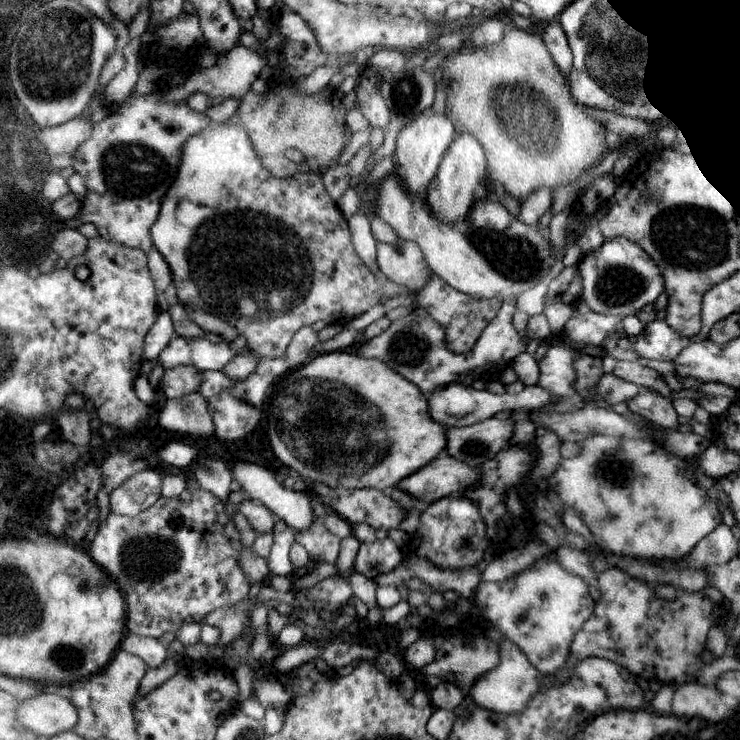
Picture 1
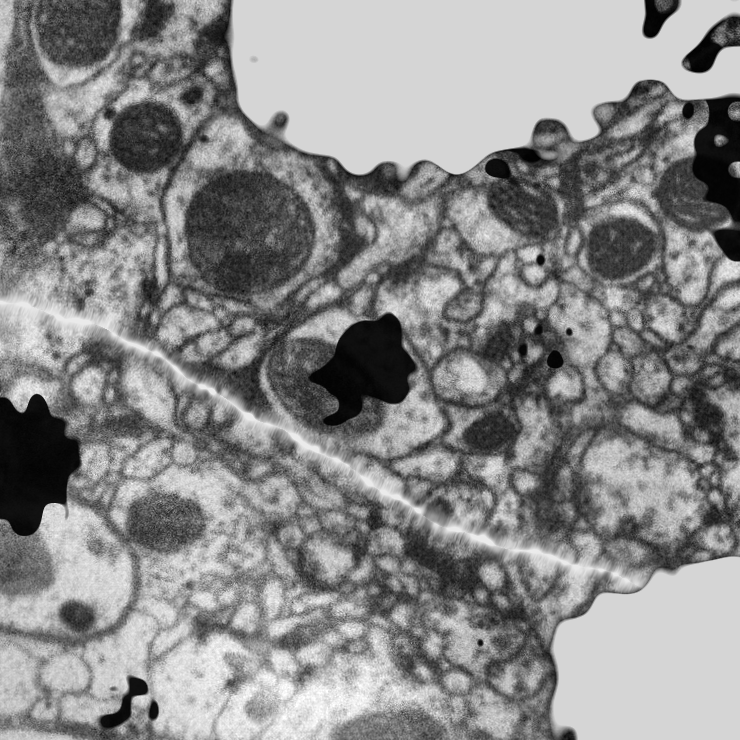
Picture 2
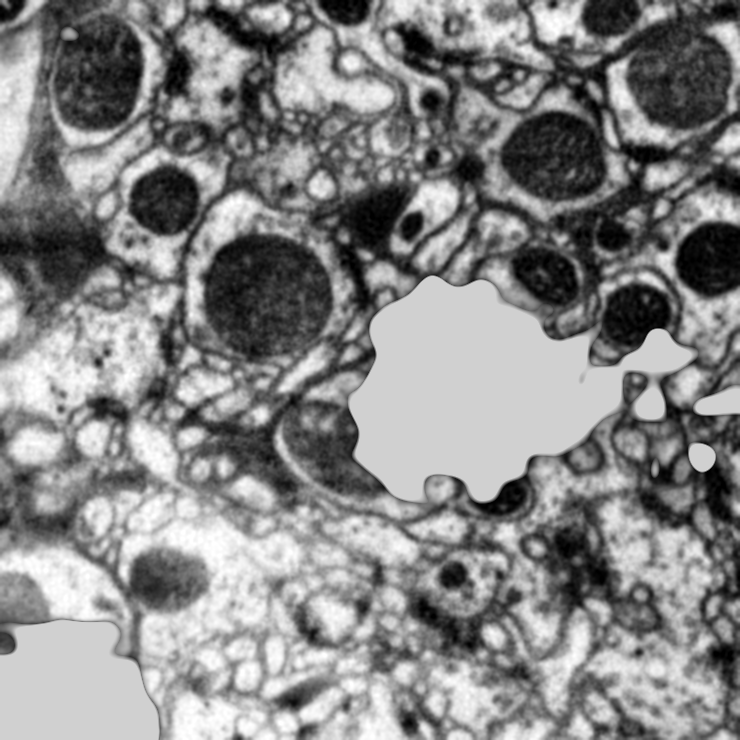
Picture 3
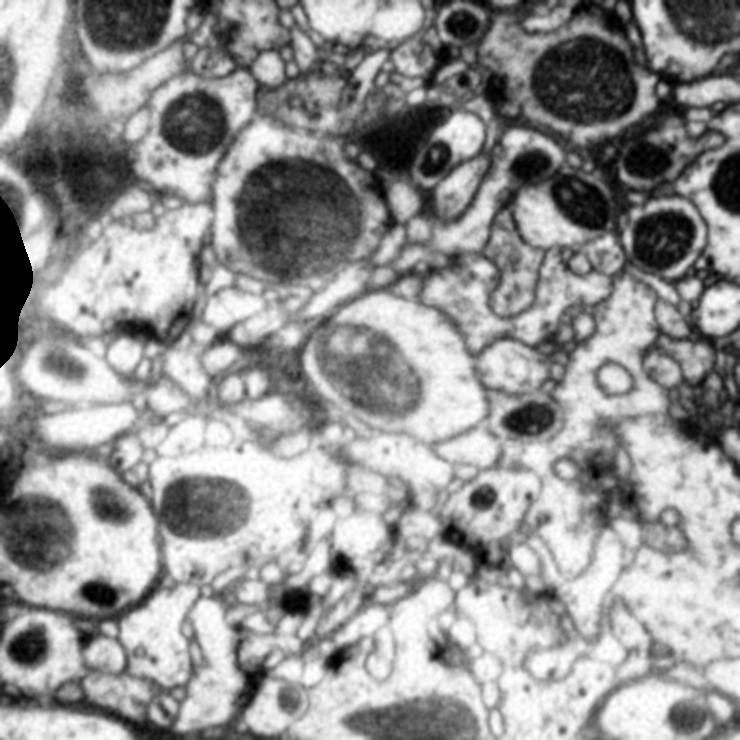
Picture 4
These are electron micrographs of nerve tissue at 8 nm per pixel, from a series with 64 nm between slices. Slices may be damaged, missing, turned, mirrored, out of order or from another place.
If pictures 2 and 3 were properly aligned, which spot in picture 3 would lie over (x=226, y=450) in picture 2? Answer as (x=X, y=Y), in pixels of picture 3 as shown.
(x=229, y=504)

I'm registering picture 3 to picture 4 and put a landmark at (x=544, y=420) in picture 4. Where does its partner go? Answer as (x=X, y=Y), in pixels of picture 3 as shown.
(x=516, y=499)

